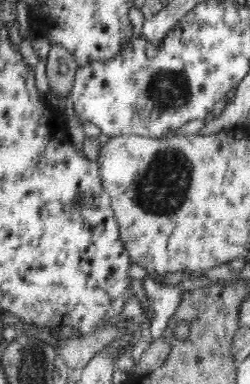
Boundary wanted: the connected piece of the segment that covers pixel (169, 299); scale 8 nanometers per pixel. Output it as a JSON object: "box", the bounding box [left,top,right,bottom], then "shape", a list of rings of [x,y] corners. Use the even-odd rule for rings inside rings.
{"box":[142,275,183,339],"shape":[[[148,275],[142,279],[142,285],[148,298],[152,298],[153,315],[150,332],[154,339],[160,339],[166,321],[178,306],[178,298],[183,289],[180,285],[159,285]]]}

